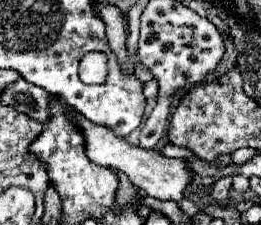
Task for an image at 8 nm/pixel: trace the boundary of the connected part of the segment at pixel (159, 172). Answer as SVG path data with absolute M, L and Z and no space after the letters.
M75 110L71 112L71 116L75 118L77 126L85 134L87 156L89 156L91 162L95 162L99 166L109 166L111 170L117 170L117 172L123 172L147 196L153 196L153 198L159 198L159 200L175 200L175 202L181 202L185 198L185 190L193 182L191 168L189 168L189 164L185 160L167 158L167 156L163 156L163 154L159 154L155 150L143 150L139 146L127 144L123 138L115 136L109 128L103 128L99 124L93 124L93 122L85 120Z

